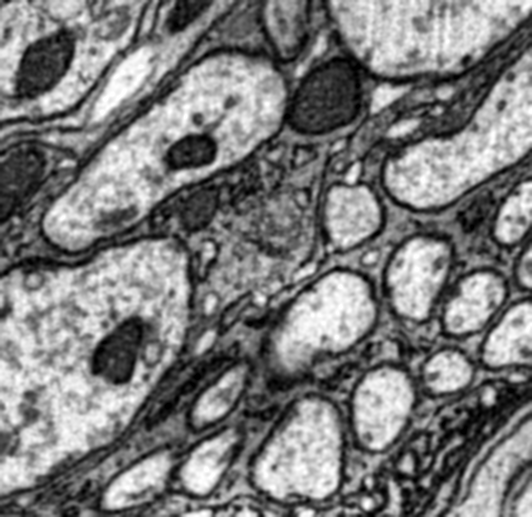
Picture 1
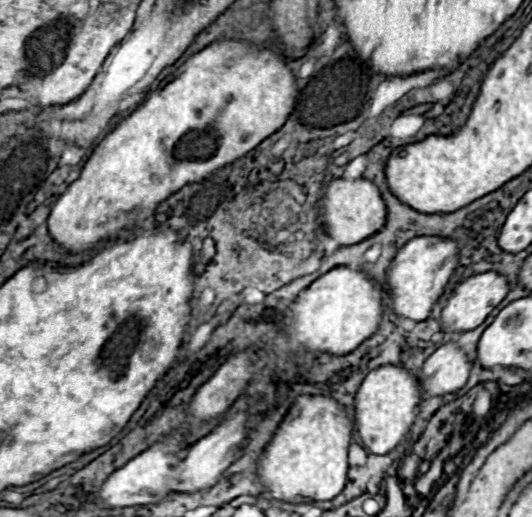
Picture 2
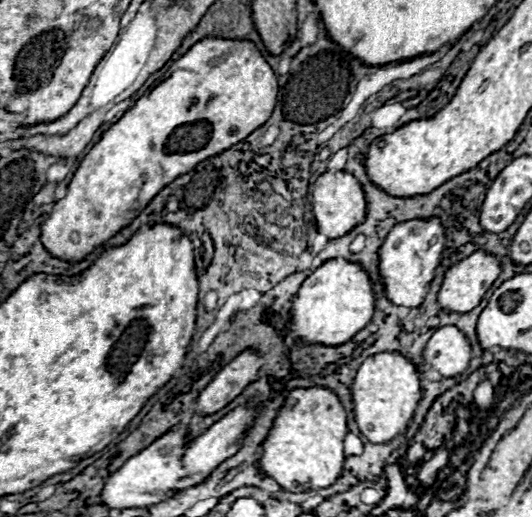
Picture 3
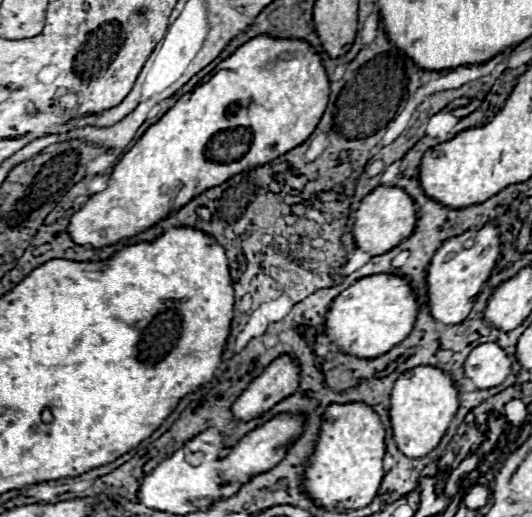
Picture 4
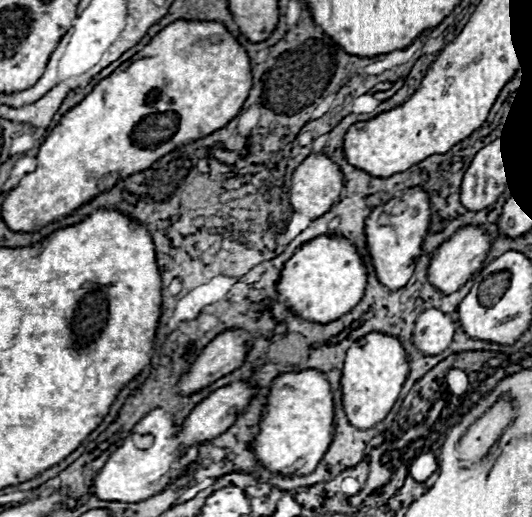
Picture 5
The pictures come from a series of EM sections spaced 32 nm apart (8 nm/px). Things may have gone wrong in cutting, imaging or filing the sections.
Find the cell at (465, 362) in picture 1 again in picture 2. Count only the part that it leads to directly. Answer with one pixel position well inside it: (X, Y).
(448, 369)

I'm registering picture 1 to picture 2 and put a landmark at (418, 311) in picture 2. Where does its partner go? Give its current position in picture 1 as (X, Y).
(420, 311)

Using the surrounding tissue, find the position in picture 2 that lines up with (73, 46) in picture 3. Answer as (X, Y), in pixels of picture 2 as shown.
(87, 31)

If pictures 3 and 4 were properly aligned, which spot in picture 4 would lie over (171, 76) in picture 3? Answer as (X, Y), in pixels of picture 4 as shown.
(215, 78)

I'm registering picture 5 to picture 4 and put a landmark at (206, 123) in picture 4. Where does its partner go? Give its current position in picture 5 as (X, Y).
(127, 111)

